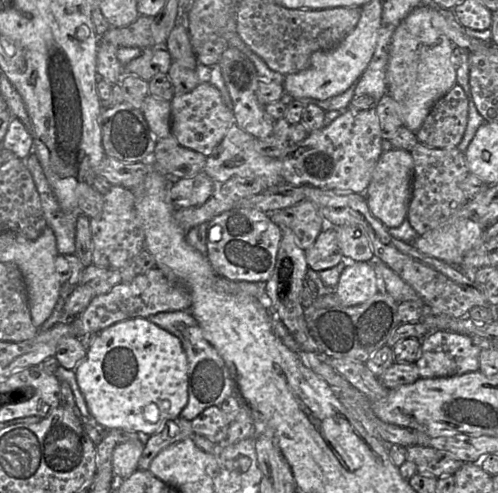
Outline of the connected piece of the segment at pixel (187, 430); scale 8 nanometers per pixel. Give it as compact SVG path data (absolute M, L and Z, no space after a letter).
M182 417L168 421L161 431L149 436L138 461L137 470L149 470L152 460L168 446L193 435L190 420Z

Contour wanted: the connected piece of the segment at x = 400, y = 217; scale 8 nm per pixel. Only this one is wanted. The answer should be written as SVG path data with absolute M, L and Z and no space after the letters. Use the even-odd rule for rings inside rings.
M393 148L380 156L367 190L365 199L371 213L387 228L400 226L407 217L411 198L413 158L411 152Z

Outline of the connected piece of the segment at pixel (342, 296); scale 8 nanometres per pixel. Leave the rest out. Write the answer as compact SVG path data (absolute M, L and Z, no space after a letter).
M354 262L342 271L335 292L344 306L355 306L378 293L374 266L368 262Z

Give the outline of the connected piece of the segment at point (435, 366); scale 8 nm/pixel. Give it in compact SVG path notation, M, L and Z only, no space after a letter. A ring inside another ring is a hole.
M437 331L427 334L421 342L420 354L415 362L420 378L460 376L479 370L481 348L473 343L472 337L452 331Z

